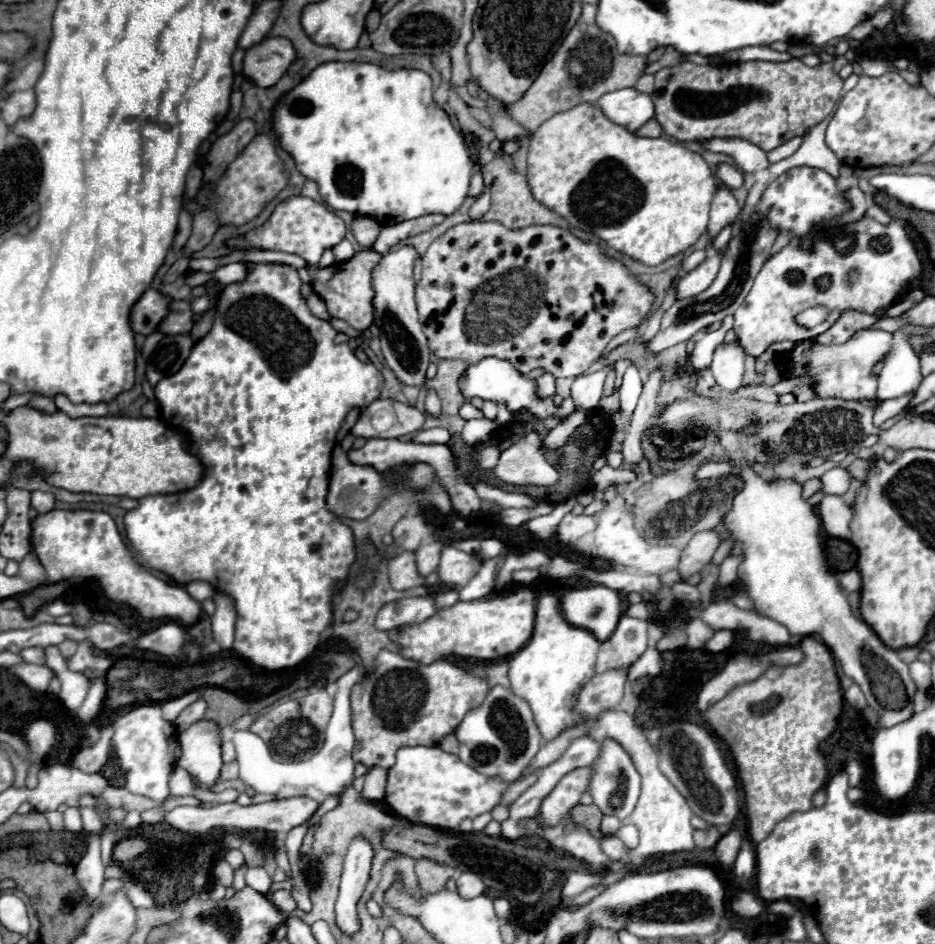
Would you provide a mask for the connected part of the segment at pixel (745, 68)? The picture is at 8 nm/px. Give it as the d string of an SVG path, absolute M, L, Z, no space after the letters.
M792 58L788 62L740 62L734 66L712 66L680 62L676 66L662 68L654 74L652 100L656 106L656 120L662 130L676 140L704 142L708 138L744 138L762 150L772 150L794 136L804 136L814 124L822 122L838 104L842 96L842 78L834 72L834 62L820 66L806 66L802 60Z

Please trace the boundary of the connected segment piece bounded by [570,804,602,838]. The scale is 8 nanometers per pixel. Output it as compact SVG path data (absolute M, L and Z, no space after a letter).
M576 806L572 812L570 812L570 820L586 826L596 838L600 838L600 820L602 820L602 812L596 808L596 806Z

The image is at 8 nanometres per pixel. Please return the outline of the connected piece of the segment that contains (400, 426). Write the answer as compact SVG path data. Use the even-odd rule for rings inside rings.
M378 398L368 408L364 408L362 418L356 422L352 432L364 438L400 438L420 430L422 424L424 414L414 406Z

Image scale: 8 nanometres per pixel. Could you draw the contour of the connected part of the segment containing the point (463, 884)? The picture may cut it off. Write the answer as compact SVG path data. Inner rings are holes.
M462 872L460 878L456 880L456 890L462 898L474 898L474 896L480 896L484 894L484 882L480 880L478 874L474 872Z

